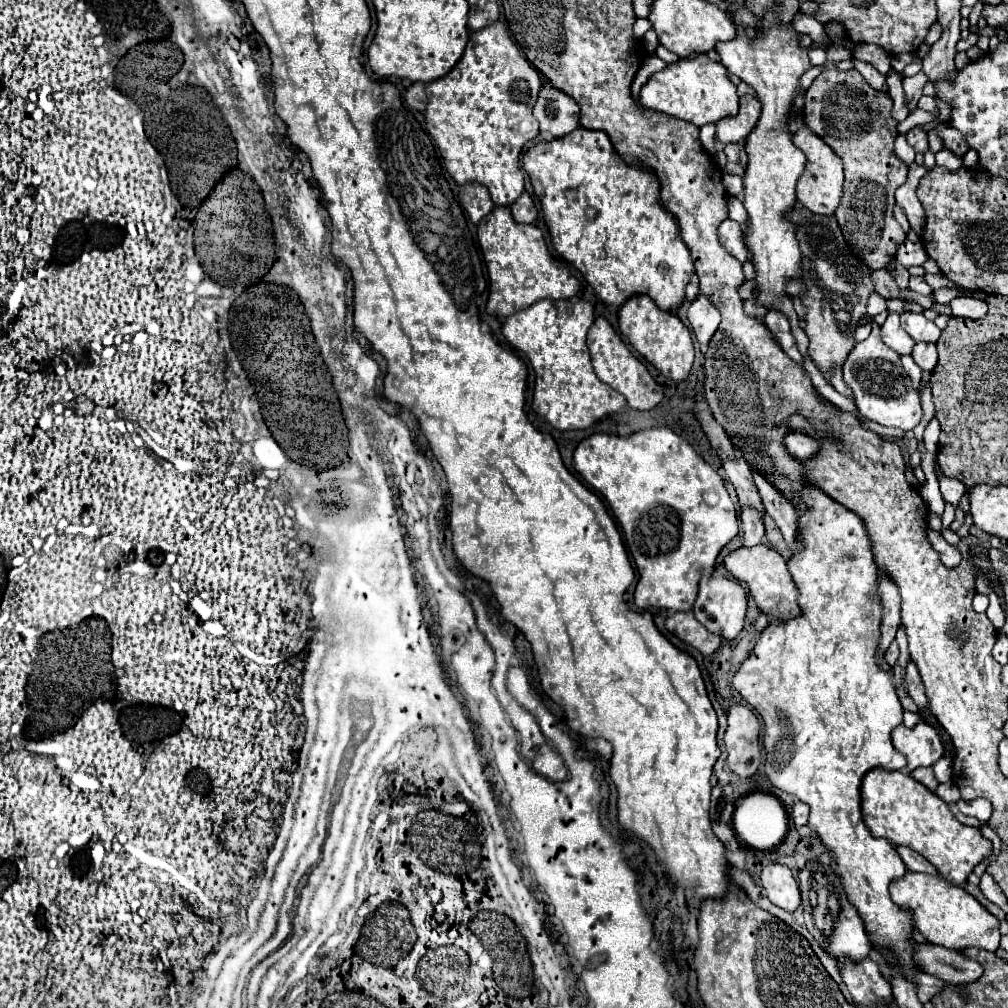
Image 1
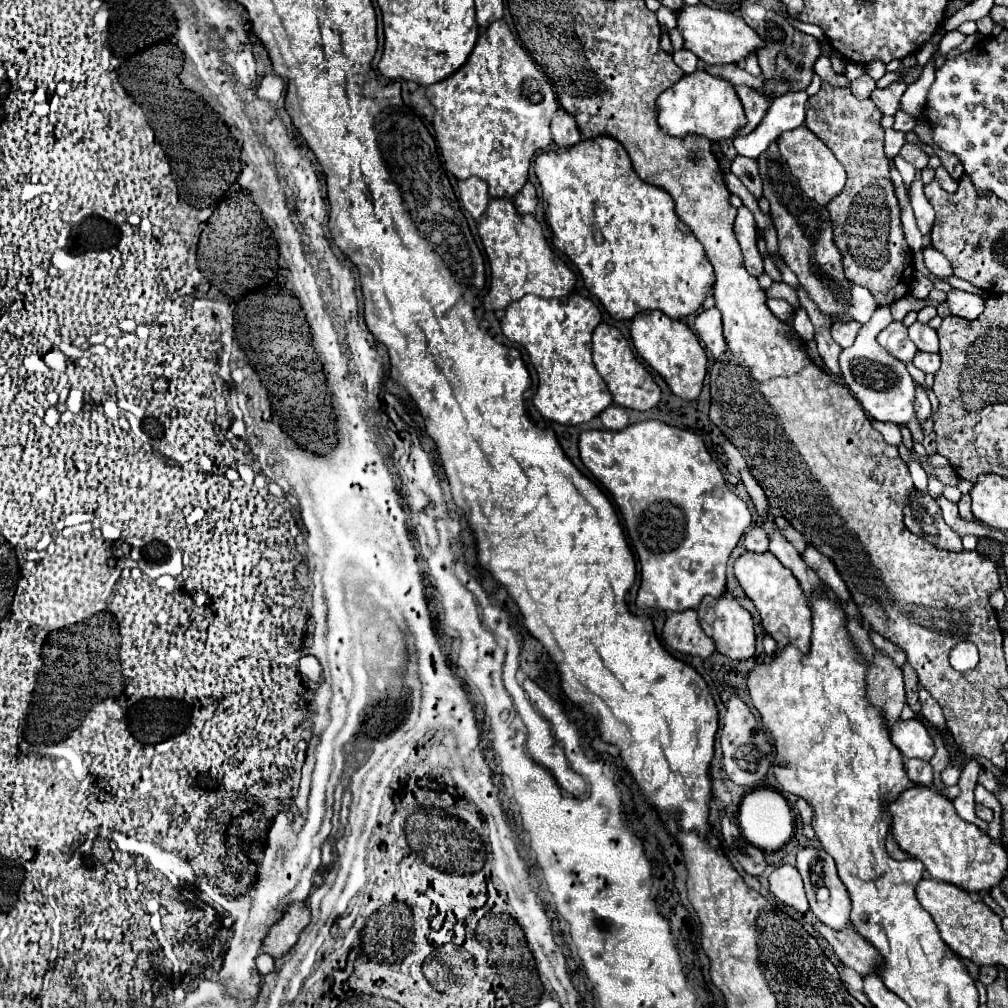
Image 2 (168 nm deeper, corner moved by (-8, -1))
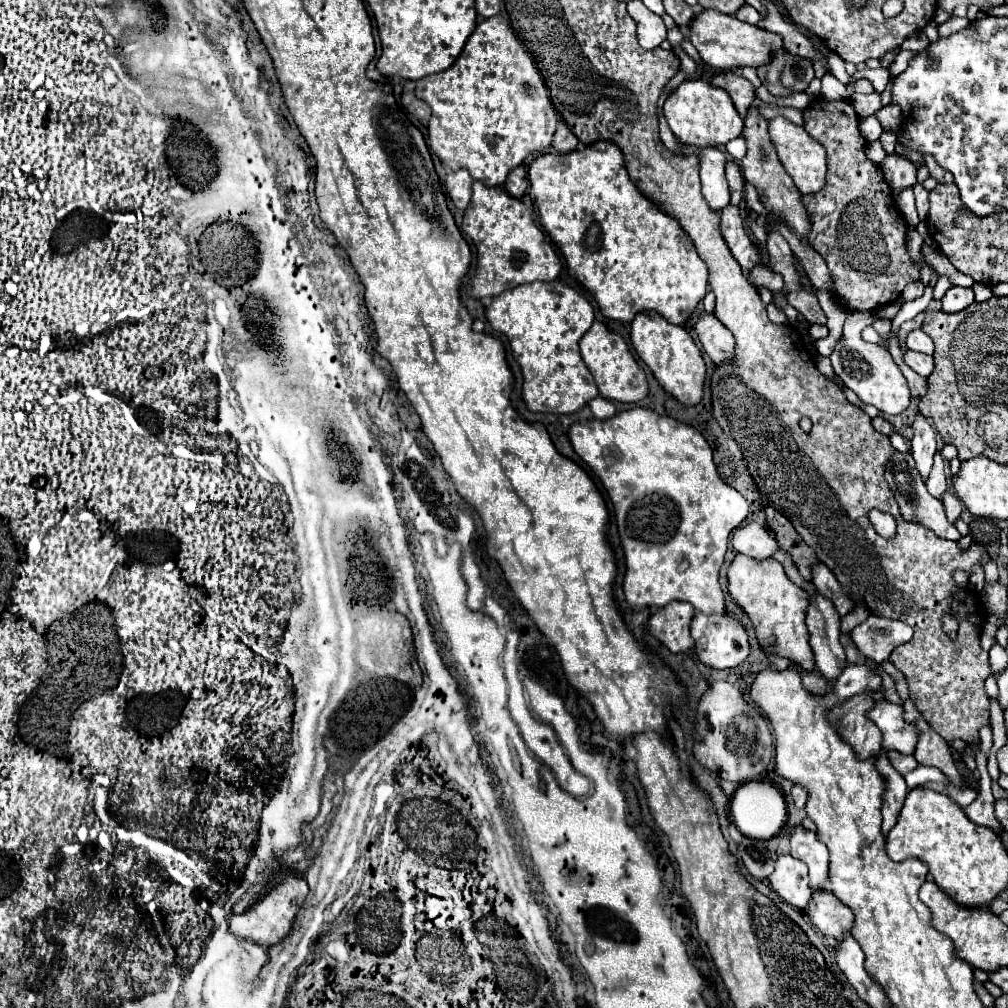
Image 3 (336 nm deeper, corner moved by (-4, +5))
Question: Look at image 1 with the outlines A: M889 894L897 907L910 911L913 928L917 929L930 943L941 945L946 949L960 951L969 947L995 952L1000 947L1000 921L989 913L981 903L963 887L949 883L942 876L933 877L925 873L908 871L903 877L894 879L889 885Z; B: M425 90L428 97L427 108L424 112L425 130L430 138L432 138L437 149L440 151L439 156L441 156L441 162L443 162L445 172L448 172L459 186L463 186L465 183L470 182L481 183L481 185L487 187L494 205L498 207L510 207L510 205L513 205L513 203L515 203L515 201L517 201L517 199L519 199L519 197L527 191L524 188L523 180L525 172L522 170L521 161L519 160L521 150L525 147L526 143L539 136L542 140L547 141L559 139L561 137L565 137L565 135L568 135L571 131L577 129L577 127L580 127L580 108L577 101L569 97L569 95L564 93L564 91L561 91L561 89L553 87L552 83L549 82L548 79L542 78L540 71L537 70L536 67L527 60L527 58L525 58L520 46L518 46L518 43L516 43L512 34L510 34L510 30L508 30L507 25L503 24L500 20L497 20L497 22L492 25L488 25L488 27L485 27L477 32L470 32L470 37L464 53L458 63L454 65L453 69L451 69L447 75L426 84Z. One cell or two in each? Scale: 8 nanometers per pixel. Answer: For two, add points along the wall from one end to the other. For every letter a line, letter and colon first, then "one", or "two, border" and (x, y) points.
A: one
B: two, border (543, 79), (532, 106), (532, 115), (538, 123), (539, 135)

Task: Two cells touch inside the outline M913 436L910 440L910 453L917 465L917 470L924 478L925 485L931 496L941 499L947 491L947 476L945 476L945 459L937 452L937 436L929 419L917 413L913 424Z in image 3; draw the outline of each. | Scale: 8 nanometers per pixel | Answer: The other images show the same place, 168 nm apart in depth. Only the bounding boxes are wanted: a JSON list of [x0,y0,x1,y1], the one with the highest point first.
[[910,413,937,481],[925,452,947,499]]

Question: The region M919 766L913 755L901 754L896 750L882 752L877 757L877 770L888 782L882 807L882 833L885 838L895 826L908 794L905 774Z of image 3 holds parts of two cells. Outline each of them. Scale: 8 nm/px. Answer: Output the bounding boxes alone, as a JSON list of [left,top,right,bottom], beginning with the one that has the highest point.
[[885,750,920,777],[877,752,908,838]]

